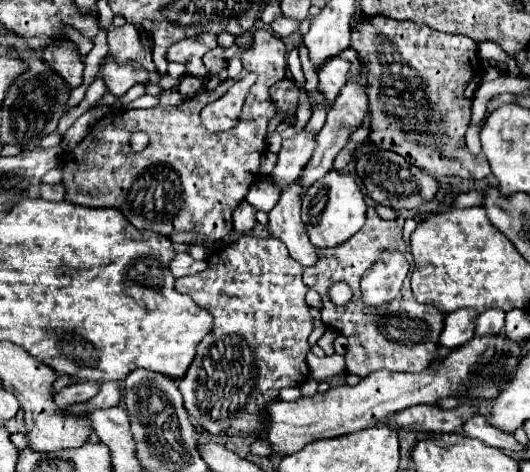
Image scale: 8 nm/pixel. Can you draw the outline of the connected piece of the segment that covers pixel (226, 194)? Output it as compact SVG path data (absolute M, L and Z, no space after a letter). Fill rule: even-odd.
M258 29L254 33L254 45L242 55L242 63L250 65L250 71L258 75L258 81L252 85L250 95L244 103L244 109L240 113L240 125L236 125L226 133L210 133L200 123L200 109L216 99L214 97L216 93L204 87L194 97L184 99L176 107L159 105L153 107L150 109L148 121L136 121L136 123L120 121L122 127L116 127L114 121L102 119L100 123L96 123L90 135L84 137L62 159L62 173L64 173L62 185L66 189L64 201L82 207L116 207L136 229L150 229L162 235L170 235L172 231L198 231L210 237L212 241L224 239L232 231L232 211L244 199L248 187L260 177L260 159L266 151L266 127L268 121L276 115L276 107L272 107L268 87L286 77L288 71L286 55L288 55L286 45L278 37L274 37L274 33L266 29ZM136 131L144 131L150 137L148 147L140 153L144 165L142 171L130 165L130 153L132 153L130 137Z

